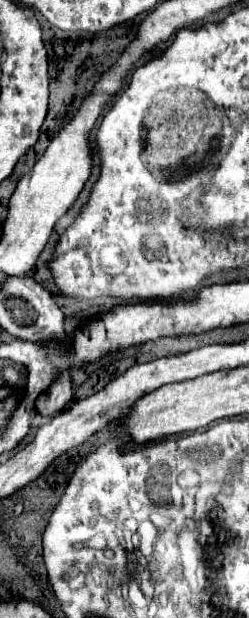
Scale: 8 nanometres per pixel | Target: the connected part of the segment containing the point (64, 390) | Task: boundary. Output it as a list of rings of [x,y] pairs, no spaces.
[[[63,370],[63,372],[57,376],[57,380],[53,382],[53,386],[49,386],[49,390],[37,400],[37,408],[39,408],[39,412],[43,412],[43,416],[53,418],[53,416],[55,416],[57,412],[61,412],[71,400],[73,400],[71,374]]]

